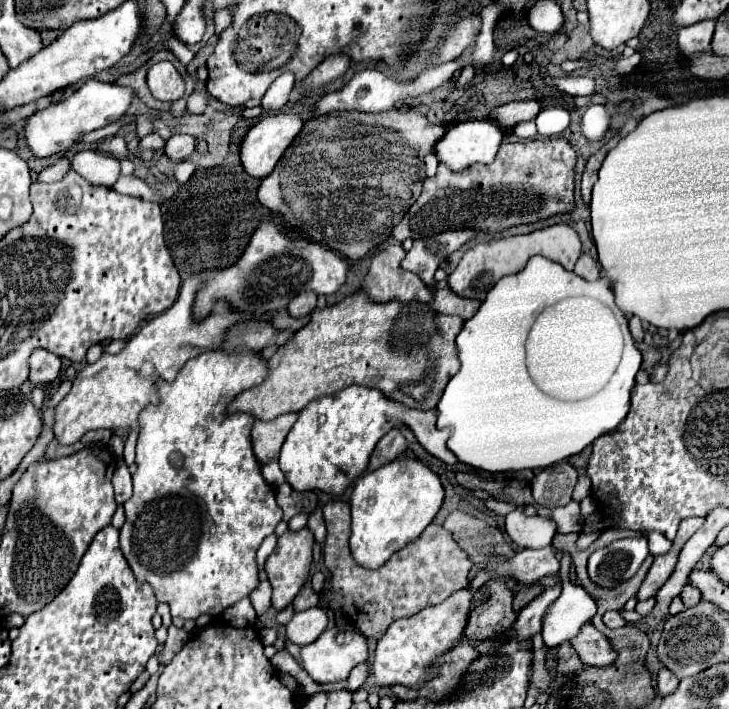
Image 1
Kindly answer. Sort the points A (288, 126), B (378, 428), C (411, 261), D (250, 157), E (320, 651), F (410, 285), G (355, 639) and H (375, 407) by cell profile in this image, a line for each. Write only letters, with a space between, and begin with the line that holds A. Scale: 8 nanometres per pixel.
A D
B H
C
E G
F

